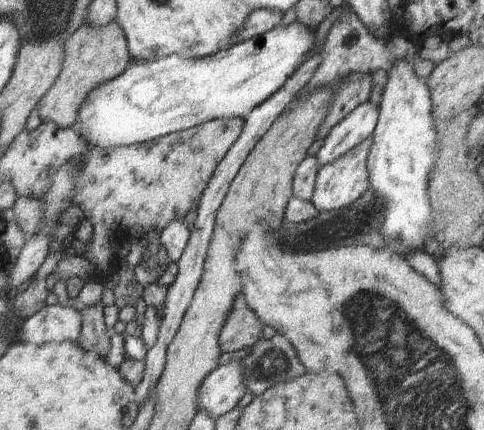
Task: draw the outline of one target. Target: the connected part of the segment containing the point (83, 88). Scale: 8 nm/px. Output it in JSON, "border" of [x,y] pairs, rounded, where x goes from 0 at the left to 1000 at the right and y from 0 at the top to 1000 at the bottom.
{"border":[[[240,47],[215,60],[176,51],[132,105],[132,140],[118,188],[79,235],[79,265],[87,281],[107,281],[122,298],[155,293],[163,247],[180,219],[211,188],[242,179],[275,142],[264,121],[256,72]]]}

